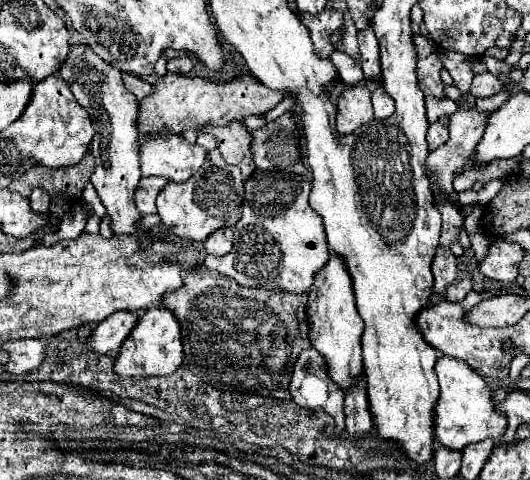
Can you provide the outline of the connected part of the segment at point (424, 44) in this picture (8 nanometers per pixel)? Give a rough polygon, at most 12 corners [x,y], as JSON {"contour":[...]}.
{"contour":[[416,35],[414,43],[418,60],[435,49],[431,40]]}

